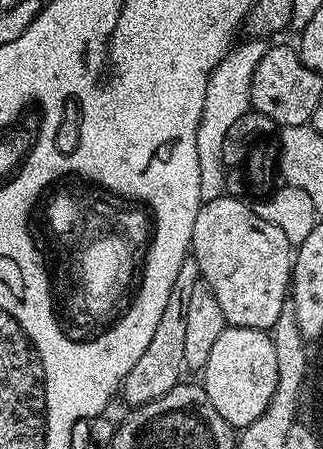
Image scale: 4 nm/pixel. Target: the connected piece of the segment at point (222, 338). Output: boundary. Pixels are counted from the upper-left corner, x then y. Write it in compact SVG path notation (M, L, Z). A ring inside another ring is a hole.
M229 325L219 335L203 370L207 399L234 430L245 429L271 403L279 379L279 362L275 359L275 343L264 329L248 329Z

